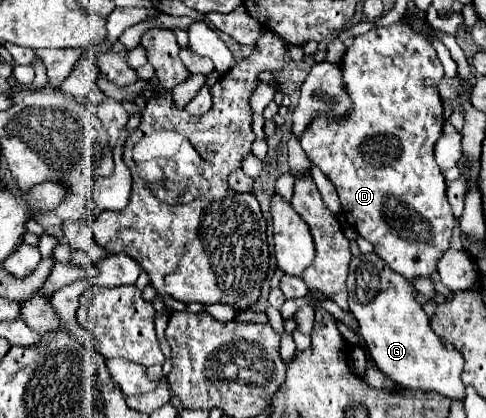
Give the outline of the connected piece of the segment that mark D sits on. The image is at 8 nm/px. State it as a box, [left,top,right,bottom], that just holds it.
[301,21,455,281]

